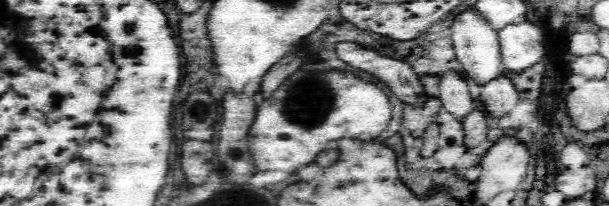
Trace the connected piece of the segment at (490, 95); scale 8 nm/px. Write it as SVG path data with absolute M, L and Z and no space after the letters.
M507 74L497 76L481 86L481 102L485 102L485 112L491 118L501 120L519 104L519 92Z

